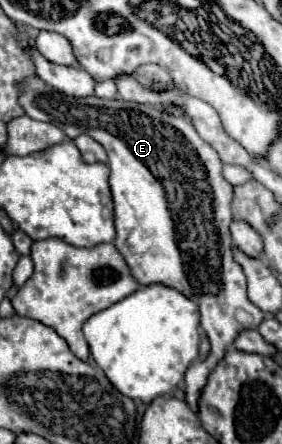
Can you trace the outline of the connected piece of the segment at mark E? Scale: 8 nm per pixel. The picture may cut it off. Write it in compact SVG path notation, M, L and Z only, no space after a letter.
M29 77L21 85L19 103L31 119L53 123L61 127L71 139L87 133L105 147L111 169L109 185L115 201L115 247L125 257L131 273L143 287L161 283L165 287L177 289L187 299L195 301L197 307L201 305L201 327L211 341L211 353L205 361L193 363L185 373L185 401L193 411L197 411L199 393L211 369L225 355L227 347L235 341L239 331L257 329L257 325L265 317L265 313L257 305L253 305L247 295L241 295L241 265L233 259L233 241L229 233L229 225L233 221L233 185L221 177L221 159L217 151L209 143L205 143L197 135L191 121L181 115L171 115L153 105L129 103L123 99L107 101L99 97L67 97L43 83L39 77Z

